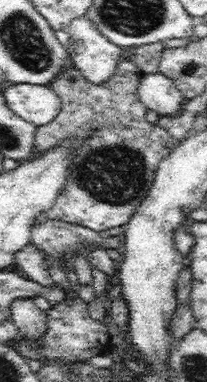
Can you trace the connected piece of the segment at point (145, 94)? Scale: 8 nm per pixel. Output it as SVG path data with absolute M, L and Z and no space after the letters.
M163 73L143 74L137 86L140 101L159 116L177 115L182 110L184 96L174 79Z

